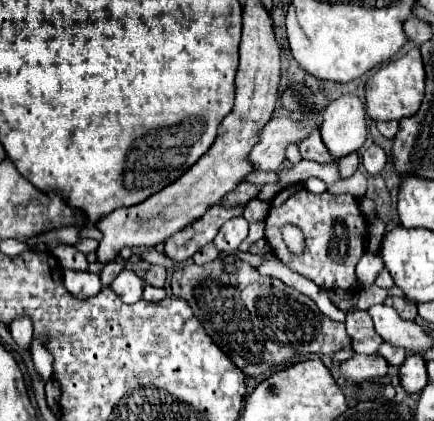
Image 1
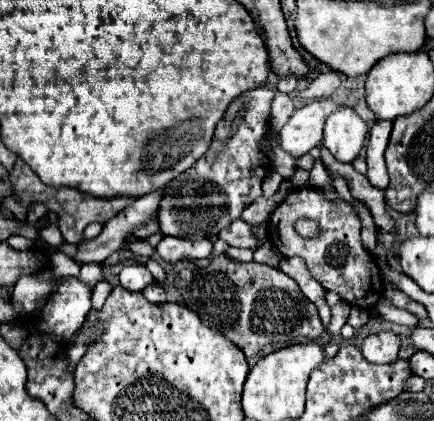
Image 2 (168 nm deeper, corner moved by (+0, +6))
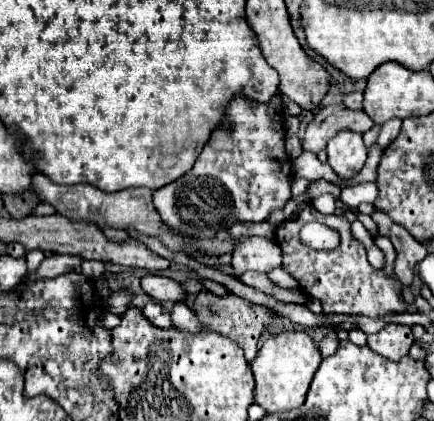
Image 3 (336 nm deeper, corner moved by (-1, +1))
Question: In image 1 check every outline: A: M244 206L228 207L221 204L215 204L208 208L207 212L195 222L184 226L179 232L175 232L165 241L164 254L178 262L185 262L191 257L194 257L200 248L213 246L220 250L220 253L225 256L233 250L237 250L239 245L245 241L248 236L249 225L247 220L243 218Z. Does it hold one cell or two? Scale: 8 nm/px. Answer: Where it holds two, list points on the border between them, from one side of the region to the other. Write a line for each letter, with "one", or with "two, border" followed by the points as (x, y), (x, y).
A: two, border (242, 215), (231, 217), (218, 230), (211, 245)

